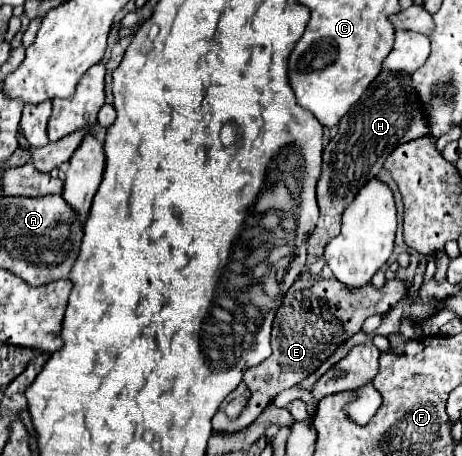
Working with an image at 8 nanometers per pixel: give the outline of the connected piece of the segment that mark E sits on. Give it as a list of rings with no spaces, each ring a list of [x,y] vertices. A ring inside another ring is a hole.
[[[299,278],[283,298],[281,308],[273,320],[271,346],[273,354],[261,364],[247,368],[243,382],[251,390],[251,400],[245,410],[237,418],[227,418],[225,414],[217,414],[213,418],[215,434],[233,434],[249,428],[261,412],[269,406],[269,402],[281,392],[295,384],[299,384],[305,376],[319,368],[319,364],[329,358],[335,348],[345,342],[349,336],[359,332],[365,318],[373,314],[389,312],[403,296],[409,294],[409,286],[401,278],[391,278],[383,288],[375,288],[371,284],[361,286],[357,290],[347,288],[337,280],[303,280]]]

